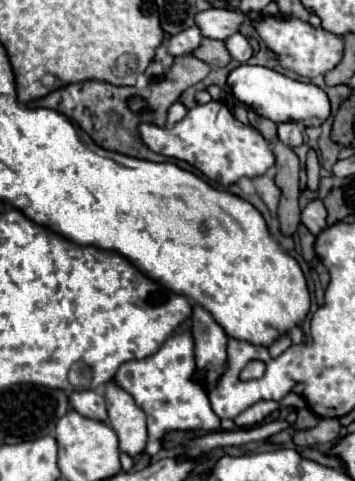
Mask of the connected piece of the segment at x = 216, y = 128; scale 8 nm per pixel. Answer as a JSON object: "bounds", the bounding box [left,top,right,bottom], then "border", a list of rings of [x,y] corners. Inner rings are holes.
{"bounds":[137,101,275,185],"border":[[[209,101],[205,105],[195,105],[187,115],[173,127],[157,127],[153,123],[139,123],[137,135],[155,153],[187,161],[197,167],[205,177],[219,185],[233,185],[241,177],[259,177],[273,167],[275,157],[269,143],[253,127],[237,121],[231,111],[219,103]]]}

